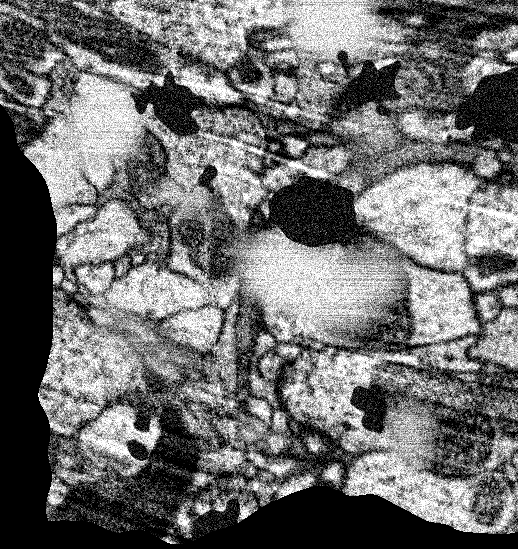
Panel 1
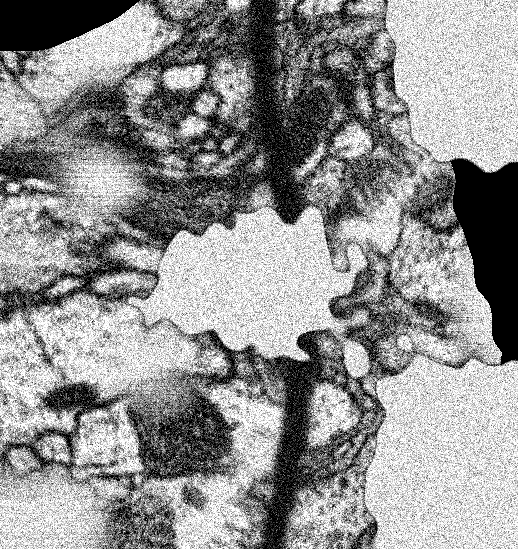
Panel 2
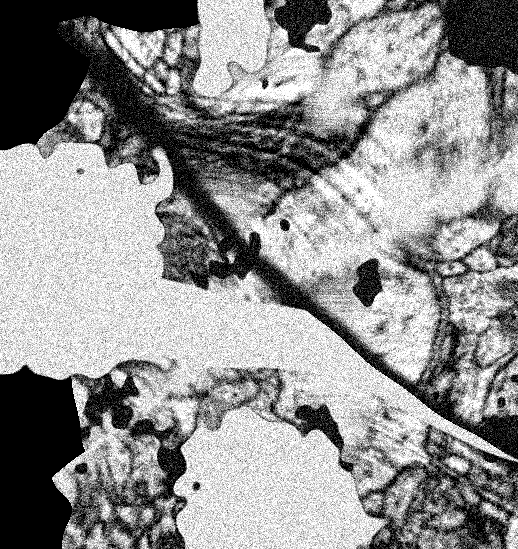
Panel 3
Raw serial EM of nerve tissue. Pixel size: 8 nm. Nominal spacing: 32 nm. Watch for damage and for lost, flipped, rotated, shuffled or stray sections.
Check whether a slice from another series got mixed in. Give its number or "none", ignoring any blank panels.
3

